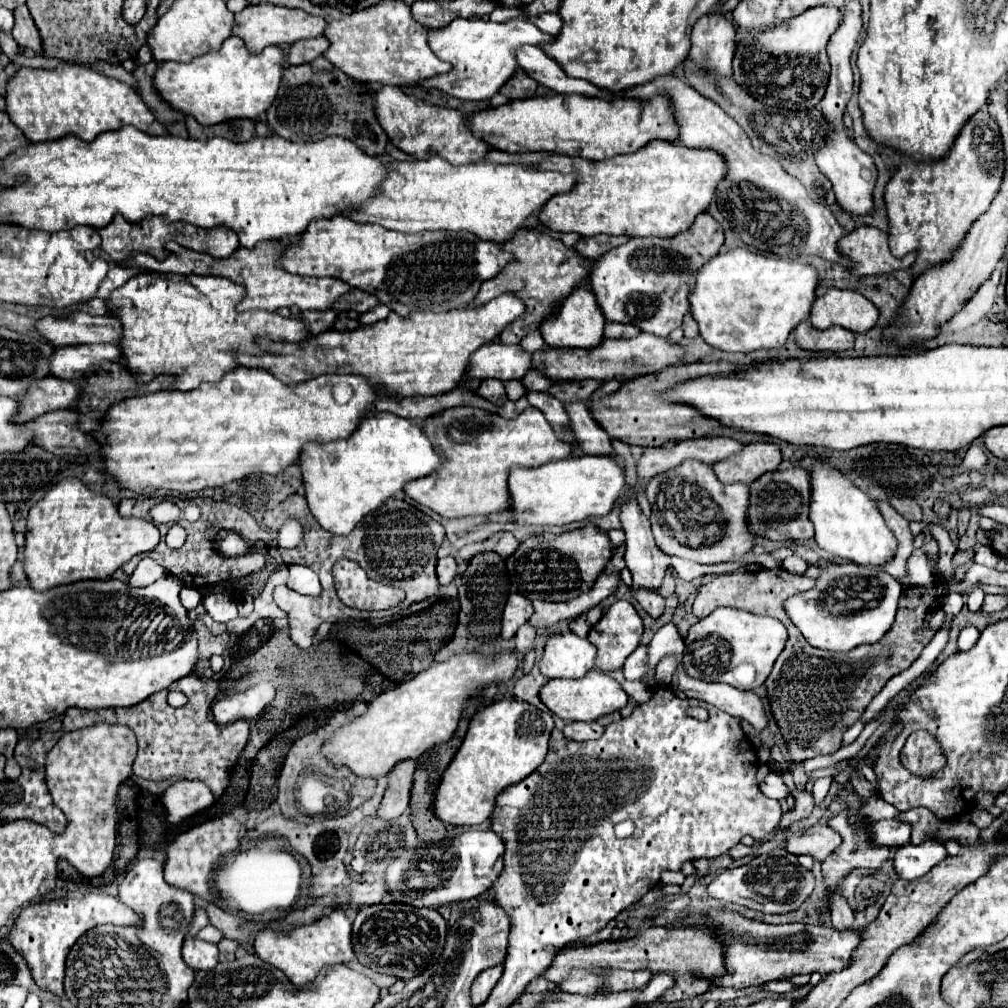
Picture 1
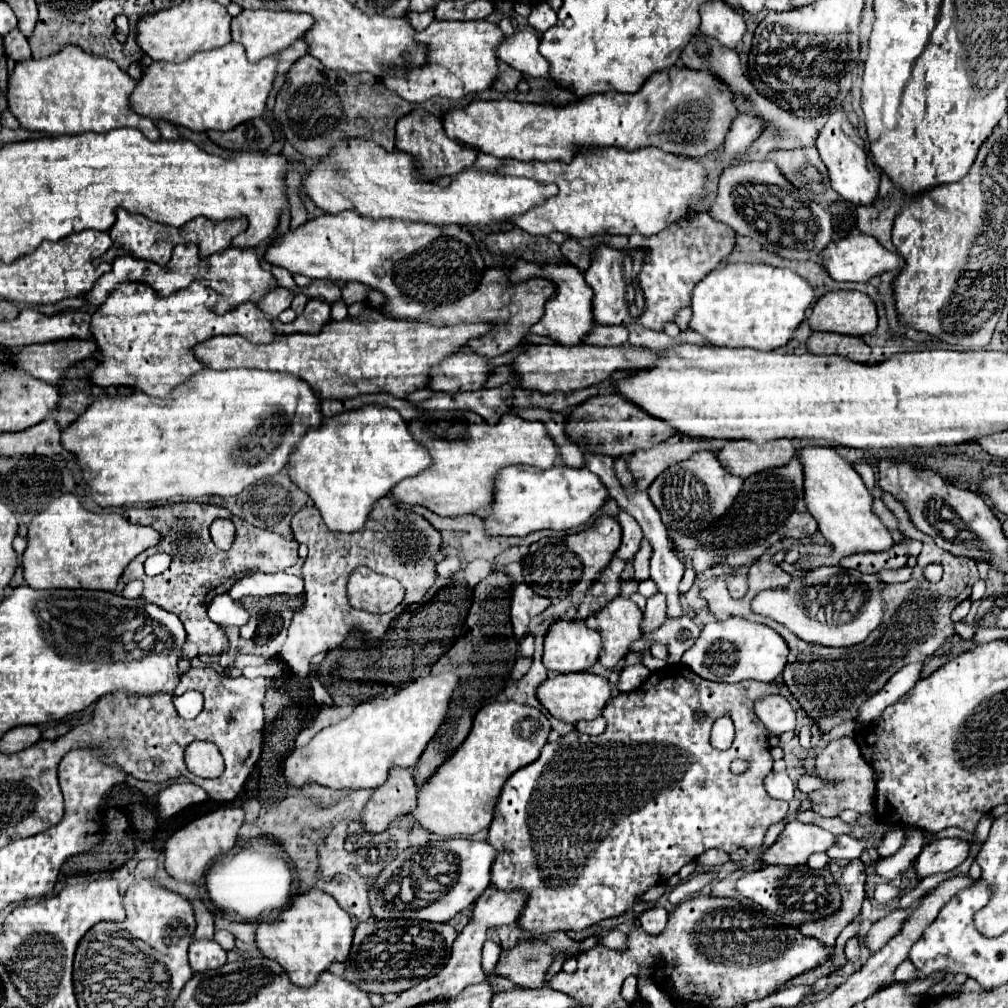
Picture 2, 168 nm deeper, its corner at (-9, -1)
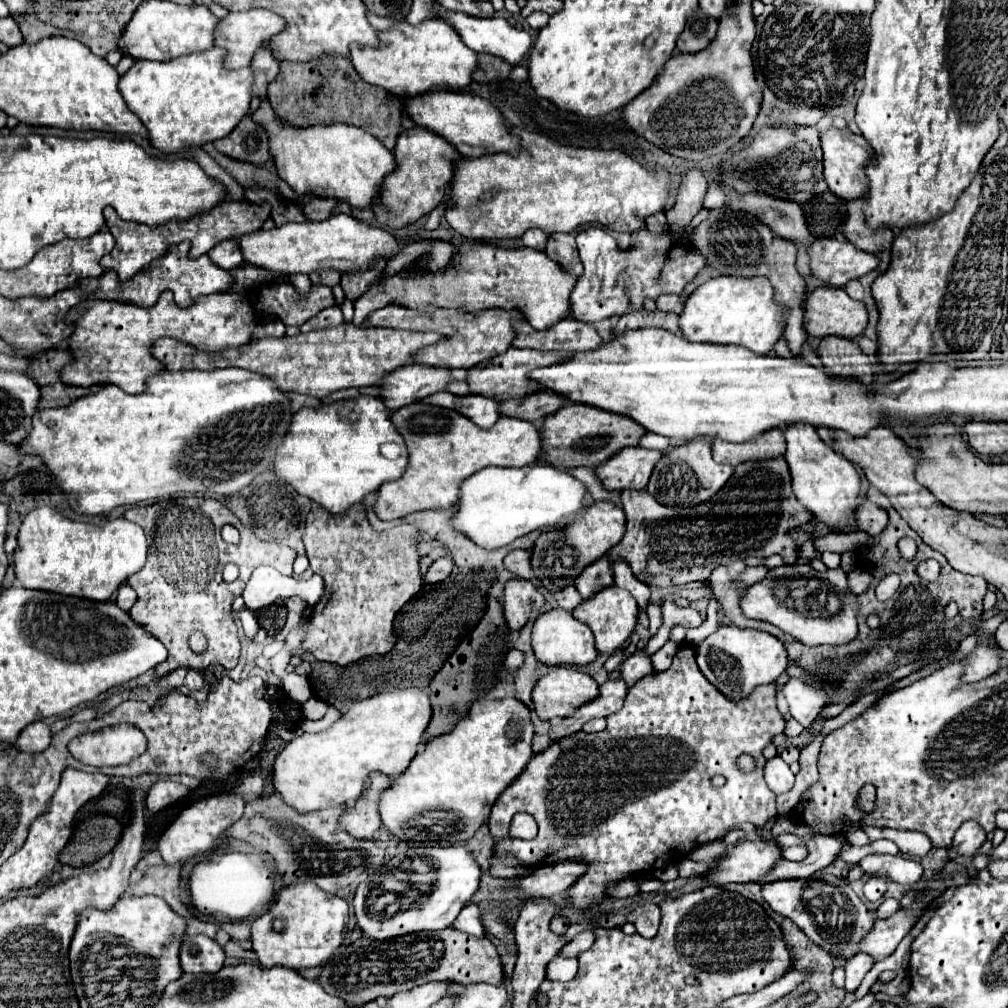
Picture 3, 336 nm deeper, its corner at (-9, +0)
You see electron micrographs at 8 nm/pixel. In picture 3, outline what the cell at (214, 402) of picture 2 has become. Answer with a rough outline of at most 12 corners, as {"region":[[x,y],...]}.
{"region":[[162,371],[34,413],[82,515],[232,495],[272,467],[286,393]]}

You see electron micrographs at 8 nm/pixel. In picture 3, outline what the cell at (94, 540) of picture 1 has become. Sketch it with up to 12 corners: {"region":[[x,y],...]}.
{"region":[[28,513],[22,587],[108,601],[148,543],[124,517]]}

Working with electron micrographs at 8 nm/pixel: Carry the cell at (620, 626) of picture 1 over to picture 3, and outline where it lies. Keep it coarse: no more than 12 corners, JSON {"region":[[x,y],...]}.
{"region":[[600,589],[572,615],[592,629],[596,649],[614,653],[634,631],[630,593]]}

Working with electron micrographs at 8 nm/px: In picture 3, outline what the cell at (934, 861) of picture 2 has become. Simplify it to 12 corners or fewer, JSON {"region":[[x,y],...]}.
{"region":[[966,821],[954,837],[950,851],[974,855],[986,841],[976,821]]}

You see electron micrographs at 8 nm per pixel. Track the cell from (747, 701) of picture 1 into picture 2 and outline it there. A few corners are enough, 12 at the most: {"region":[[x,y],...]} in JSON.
{"region":[[780,694],[754,702],[754,714],[770,734],[794,730],[796,714]]}

